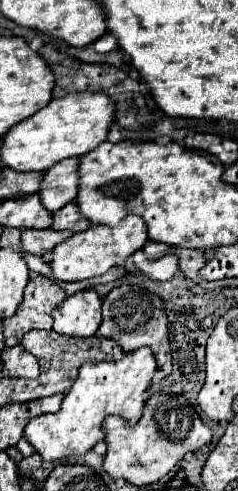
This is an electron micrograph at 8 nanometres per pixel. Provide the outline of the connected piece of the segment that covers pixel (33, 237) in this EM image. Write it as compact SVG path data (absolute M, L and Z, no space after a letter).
M24 229L22 231L22 249L26 253L32 255L44 255L50 249L54 249L54 245L66 241L68 237L72 237L68 231L54 231L54 229L44 229L44 231L36 231L36 229Z

